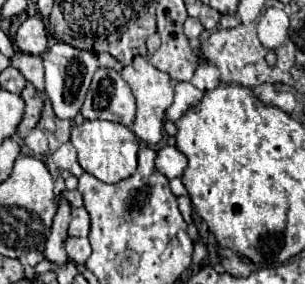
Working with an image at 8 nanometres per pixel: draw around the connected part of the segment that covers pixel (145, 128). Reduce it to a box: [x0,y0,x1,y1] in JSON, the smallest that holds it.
[121,55,173,145]

